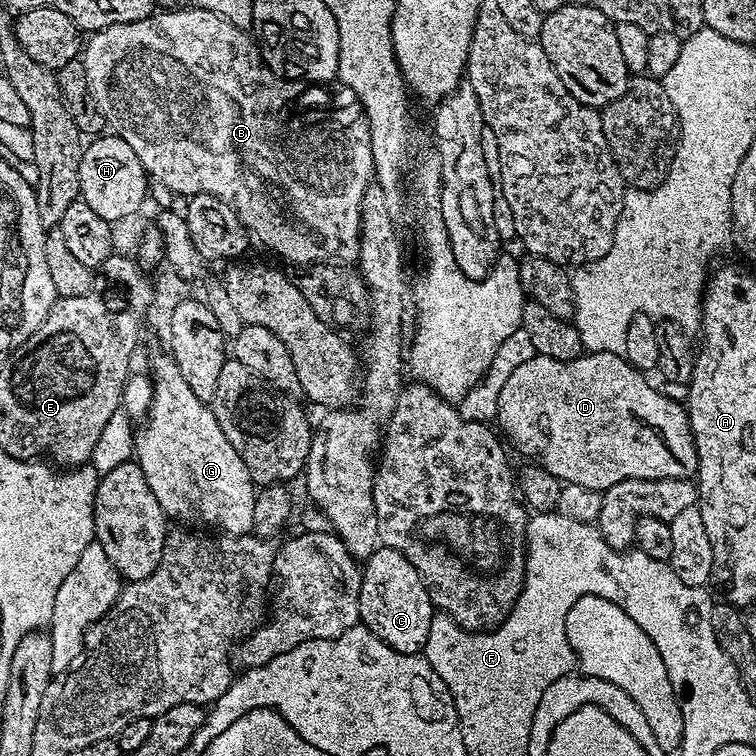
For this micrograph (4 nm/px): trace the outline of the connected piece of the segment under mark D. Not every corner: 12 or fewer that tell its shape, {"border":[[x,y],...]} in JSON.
{"border":[[623,355],[533,356],[507,443],[565,484],[695,477],[683,403]]}

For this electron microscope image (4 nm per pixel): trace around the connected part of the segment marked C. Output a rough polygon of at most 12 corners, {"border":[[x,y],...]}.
{"border":[[377,549],[357,583],[359,621],[417,655],[434,615],[414,566]]}

